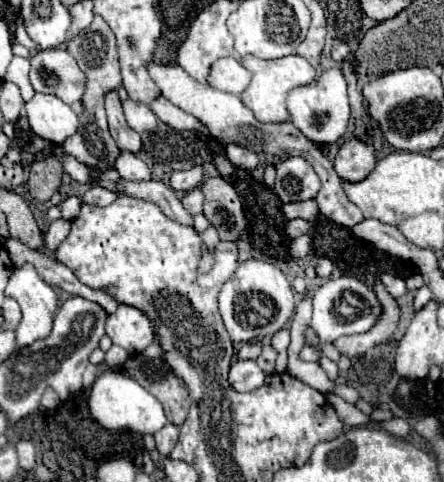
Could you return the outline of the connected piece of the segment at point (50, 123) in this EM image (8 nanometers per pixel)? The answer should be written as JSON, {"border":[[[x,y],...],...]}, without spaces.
{"border":[[[36,94],[26,102],[26,112],[32,130],[48,142],[62,144],[78,128],[78,116],[74,110],[52,94]]]}

